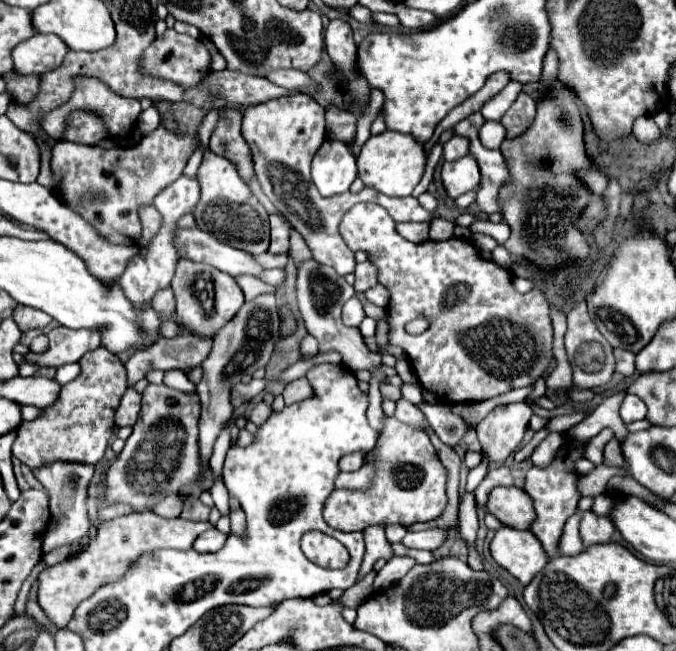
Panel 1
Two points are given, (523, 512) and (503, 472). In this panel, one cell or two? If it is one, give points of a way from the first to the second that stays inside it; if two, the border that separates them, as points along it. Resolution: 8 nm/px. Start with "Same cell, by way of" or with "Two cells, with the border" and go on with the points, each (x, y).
Two cells, with the border (484, 509), (487, 505), (489, 495), (491, 491), (495, 489), (495, 487), (515, 486)

